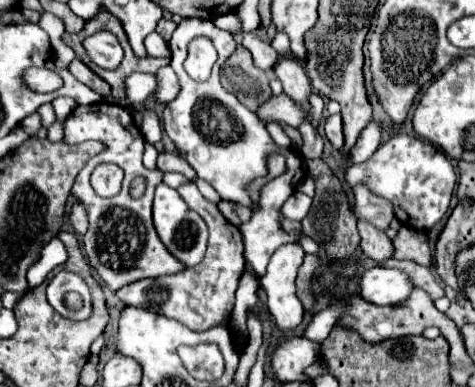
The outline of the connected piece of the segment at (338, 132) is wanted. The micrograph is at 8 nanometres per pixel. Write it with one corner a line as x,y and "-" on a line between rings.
339,114
327,118
327,122
325,122
325,134
327,134
329,142
333,144
333,148
337,148
337,150
343,148
343,122
341,122

